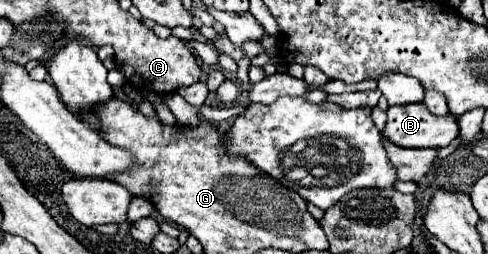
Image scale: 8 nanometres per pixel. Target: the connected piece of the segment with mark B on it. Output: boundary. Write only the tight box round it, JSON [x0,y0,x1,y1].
[382,103,458,147]

